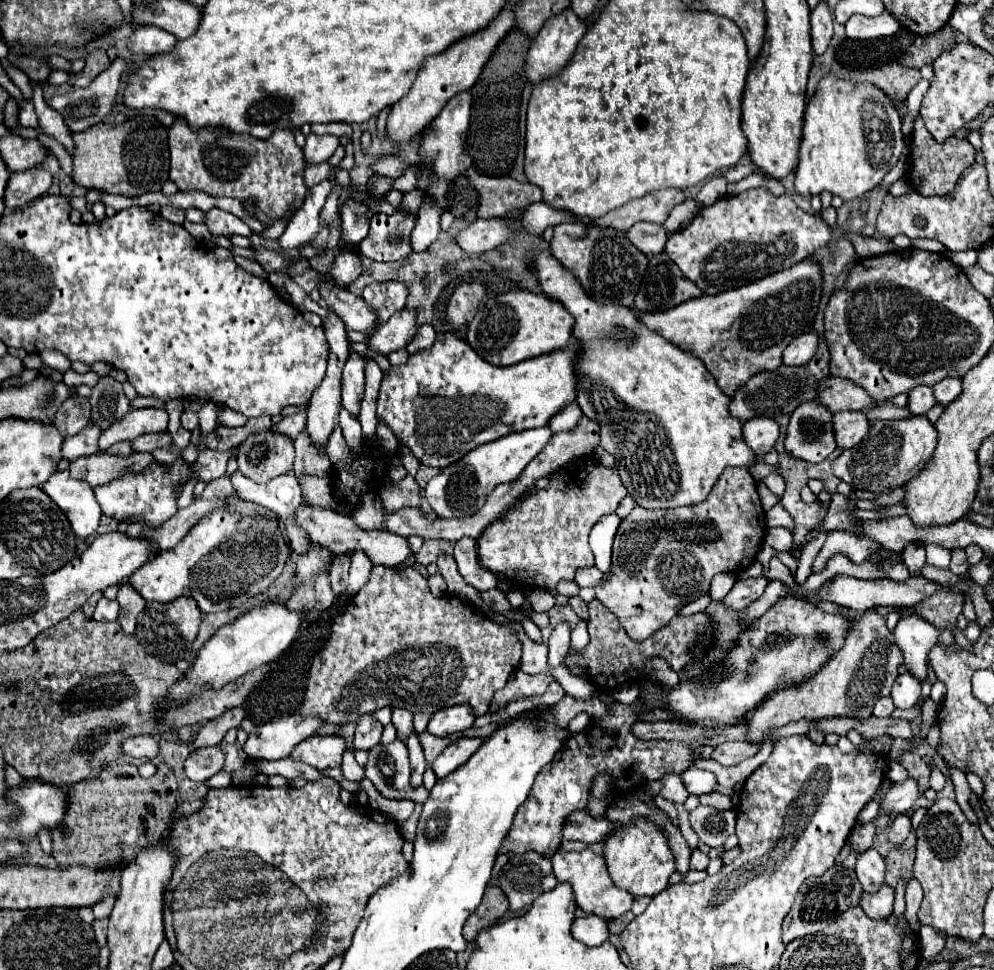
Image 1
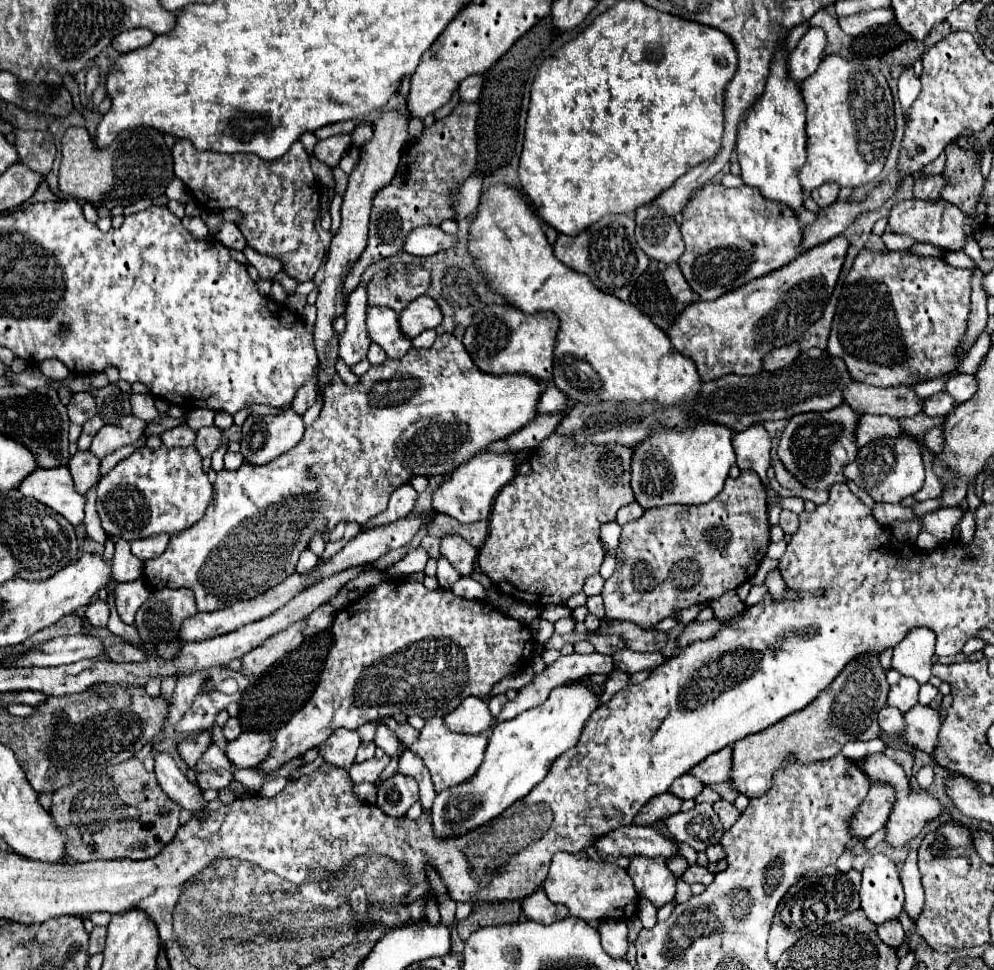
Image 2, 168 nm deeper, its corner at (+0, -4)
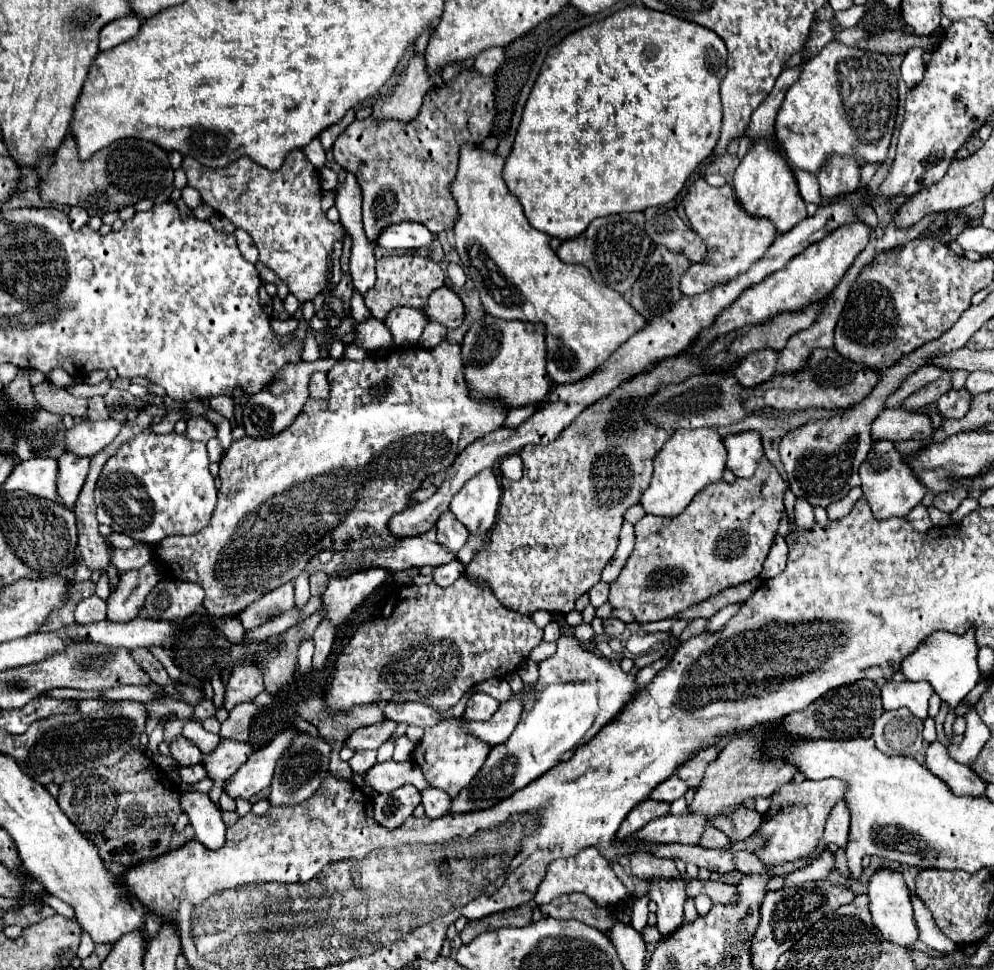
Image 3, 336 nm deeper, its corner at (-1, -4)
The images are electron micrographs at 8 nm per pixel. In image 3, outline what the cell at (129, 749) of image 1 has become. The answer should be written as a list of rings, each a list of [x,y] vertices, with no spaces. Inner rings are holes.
[[[180,790],[180,808],[188,816],[190,826],[196,832],[196,840],[210,850],[216,850],[224,844],[226,824],[222,822],[222,812],[206,792]]]

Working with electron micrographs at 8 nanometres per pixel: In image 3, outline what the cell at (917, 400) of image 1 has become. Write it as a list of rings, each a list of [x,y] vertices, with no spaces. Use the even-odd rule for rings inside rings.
[[[950,390],[940,396],[936,408],[944,418],[962,418],[970,408],[970,394],[966,390]]]

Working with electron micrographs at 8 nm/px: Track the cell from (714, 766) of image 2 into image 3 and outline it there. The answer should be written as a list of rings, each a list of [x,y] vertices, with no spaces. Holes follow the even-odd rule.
[[[712,746],[712,748],[706,748],[702,750],[700,754],[696,754],[690,762],[686,762],[680,772],[678,772],[678,778],[682,778],[688,788],[696,788],[700,784],[700,778],[704,778],[704,770],[708,768],[708,762],[712,762],[712,758],[716,758],[716,754],[720,754],[720,746]]]

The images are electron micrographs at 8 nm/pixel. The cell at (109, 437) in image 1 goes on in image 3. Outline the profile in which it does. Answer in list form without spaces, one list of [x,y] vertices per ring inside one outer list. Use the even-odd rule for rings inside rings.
[[[84,420],[82,424],[76,424],[66,432],[66,446],[68,452],[76,456],[94,456],[100,450],[104,450],[122,430],[124,424],[116,420],[106,420],[106,422],[88,422]]]

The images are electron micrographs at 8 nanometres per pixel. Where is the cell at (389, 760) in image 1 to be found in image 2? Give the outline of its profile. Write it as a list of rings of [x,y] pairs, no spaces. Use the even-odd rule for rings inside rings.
[[[393,774],[389,780],[383,780],[383,786],[377,792],[377,806],[393,818],[401,818],[407,810],[419,800],[419,790],[413,778]]]

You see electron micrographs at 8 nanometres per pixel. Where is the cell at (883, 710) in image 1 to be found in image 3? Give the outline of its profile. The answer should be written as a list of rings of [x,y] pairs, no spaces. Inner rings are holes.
[[[908,708],[888,710],[874,722],[876,748],[888,756],[914,756],[922,748],[922,720]]]

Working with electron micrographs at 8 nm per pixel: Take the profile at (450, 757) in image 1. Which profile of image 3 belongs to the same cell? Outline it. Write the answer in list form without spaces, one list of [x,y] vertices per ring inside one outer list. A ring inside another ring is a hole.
[[[446,718],[436,726],[424,728],[424,738],[414,750],[414,762],[420,766],[430,786],[440,788],[446,794],[450,794],[450,798],[454,798],[464,786],[472,782],[472,778],[484,766],[488,752],[490,752],[490,746],[480,738],[476,738],[474,734],[468,734],[462,728],[460,718]]]

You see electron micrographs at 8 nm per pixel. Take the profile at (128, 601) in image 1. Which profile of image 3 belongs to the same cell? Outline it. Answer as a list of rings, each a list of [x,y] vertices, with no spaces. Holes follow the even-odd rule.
[[[154,562],[121,573],[118,588],[108,598],[108,618],[114,622],[130,622],[138,618],[144,598],[158,584],[158,580],[160,570]]]

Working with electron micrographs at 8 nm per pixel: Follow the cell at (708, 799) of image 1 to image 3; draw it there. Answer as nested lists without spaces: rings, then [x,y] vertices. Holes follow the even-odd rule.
[[[740,806],[740,810],[732,810],[732,814],[720,814],[720,818],[714,818],[712,826],[722,830],[730,840],[740,842],[758,828],[760,818],[762,816],[756,810]]]

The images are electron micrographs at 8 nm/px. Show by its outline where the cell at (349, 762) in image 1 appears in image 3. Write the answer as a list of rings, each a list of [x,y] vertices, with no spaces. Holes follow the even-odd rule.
[[[410,760],[378,762],[368,772],[354,774],[352,782],[356,786],[372,786],[380,794],[388,794],[404,784],[414,784],[418,790],[428,788],[428,782],[424,780],[420,766],[416,766],[416,762],[410,762]]]

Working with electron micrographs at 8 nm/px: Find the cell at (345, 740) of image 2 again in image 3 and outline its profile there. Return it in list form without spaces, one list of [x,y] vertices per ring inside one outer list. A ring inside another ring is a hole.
[[[392,720],[358,728],[358,730],[354,730],[346,738],[346,746],[352,748],[352,752],[378,750],[390,738],[390,734],[394,732],[394,728],[396,728],[396,722],[392,722]]]

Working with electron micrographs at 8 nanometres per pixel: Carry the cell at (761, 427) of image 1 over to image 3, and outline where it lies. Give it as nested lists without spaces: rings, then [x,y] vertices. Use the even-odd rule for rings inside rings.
[[[756,430],[730,434],[724,438],[724,446],[728,450],[728,470],[738,478],[750,478],[764,456],[760,434]]]

